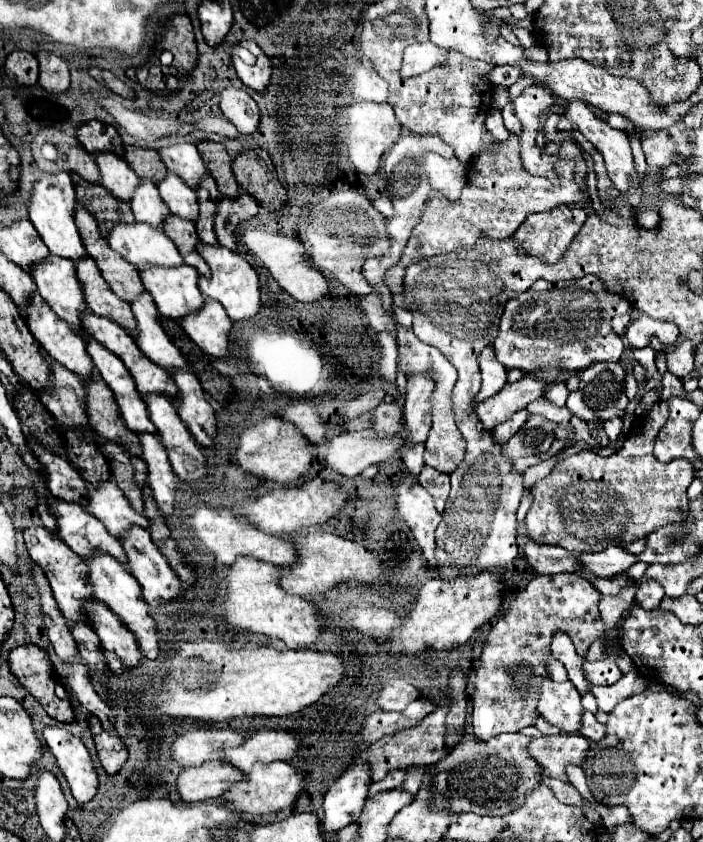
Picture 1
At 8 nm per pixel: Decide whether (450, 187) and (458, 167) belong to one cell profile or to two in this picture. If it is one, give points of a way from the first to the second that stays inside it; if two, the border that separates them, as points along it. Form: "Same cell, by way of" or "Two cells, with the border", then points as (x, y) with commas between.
Same cell, by way of (457, 177)

